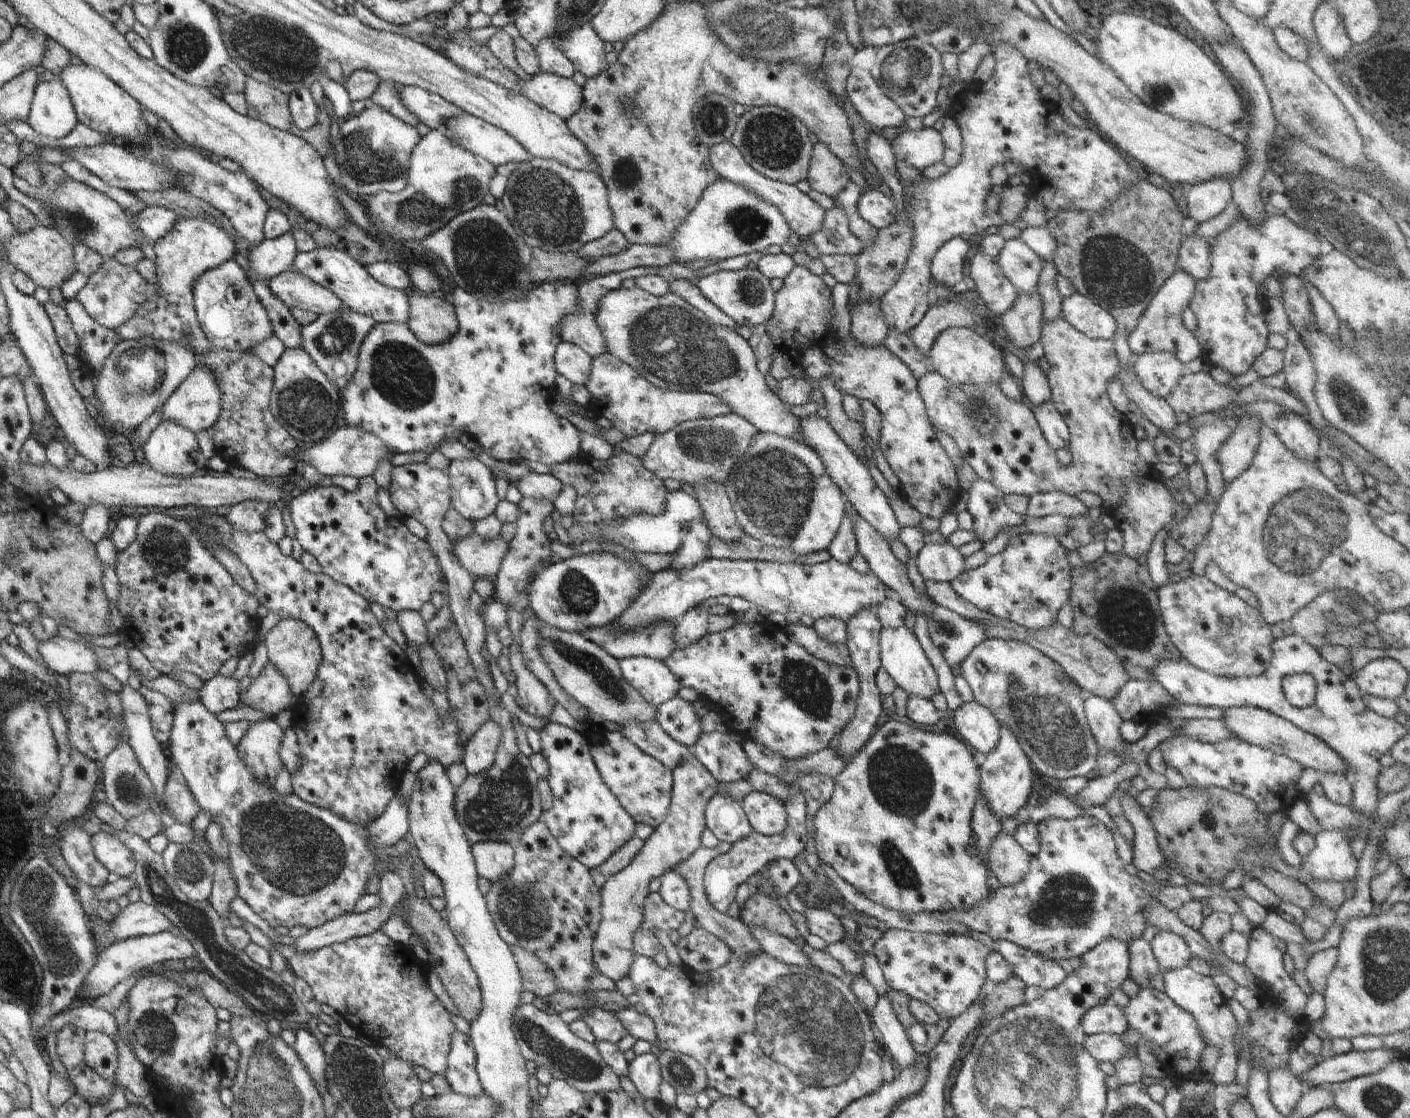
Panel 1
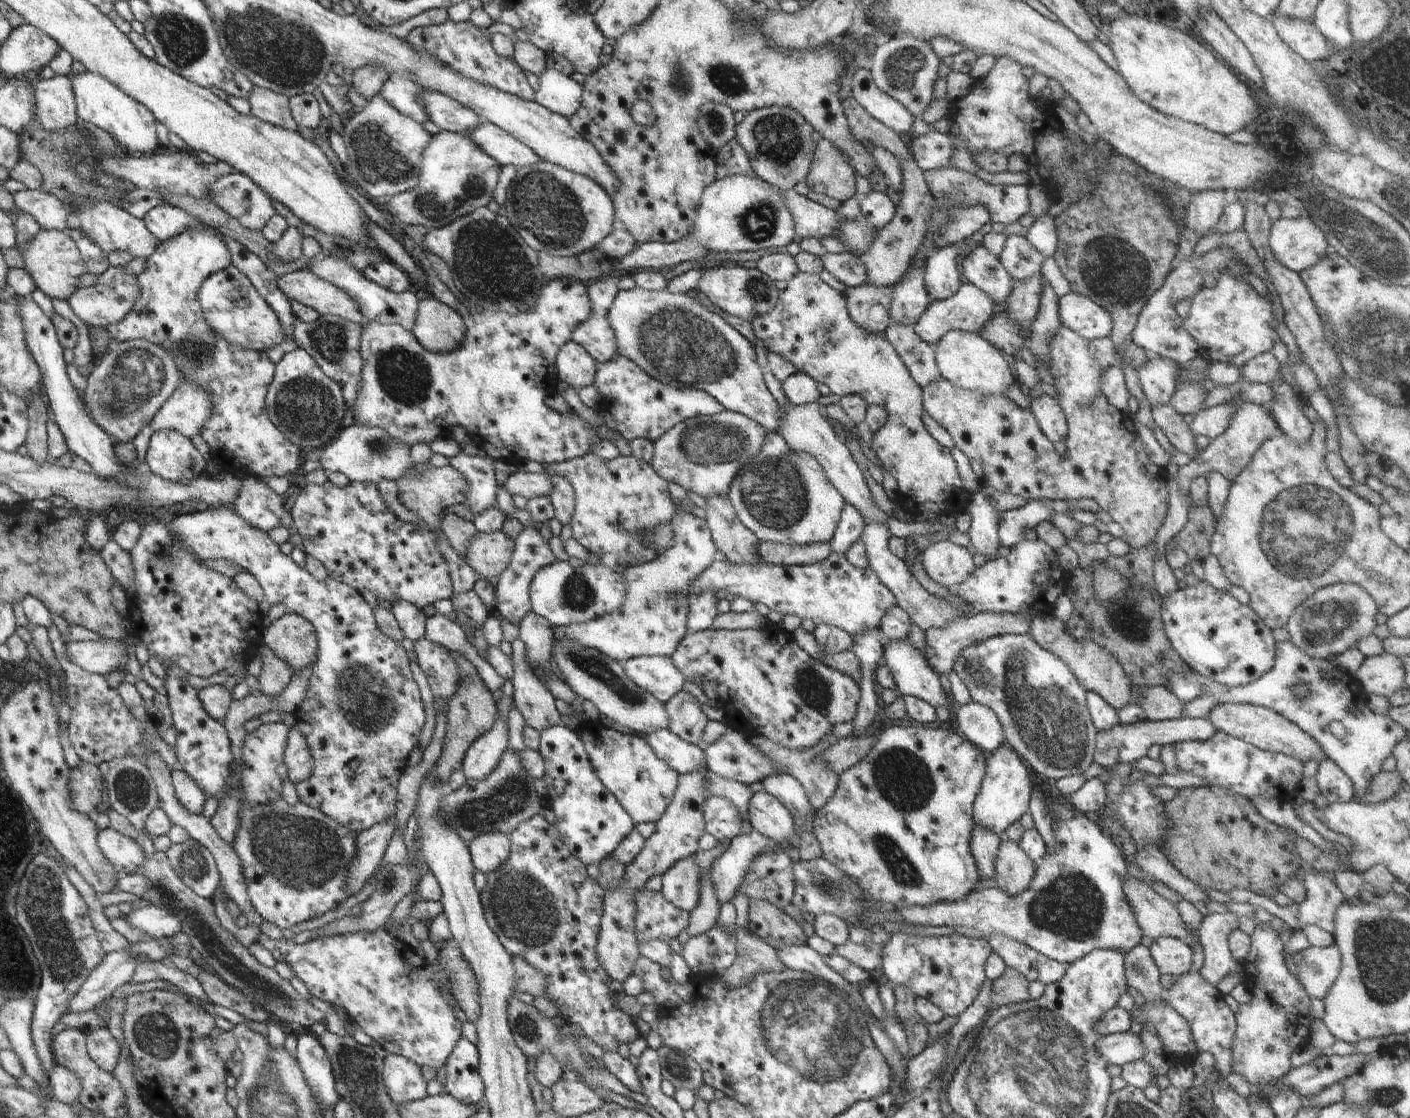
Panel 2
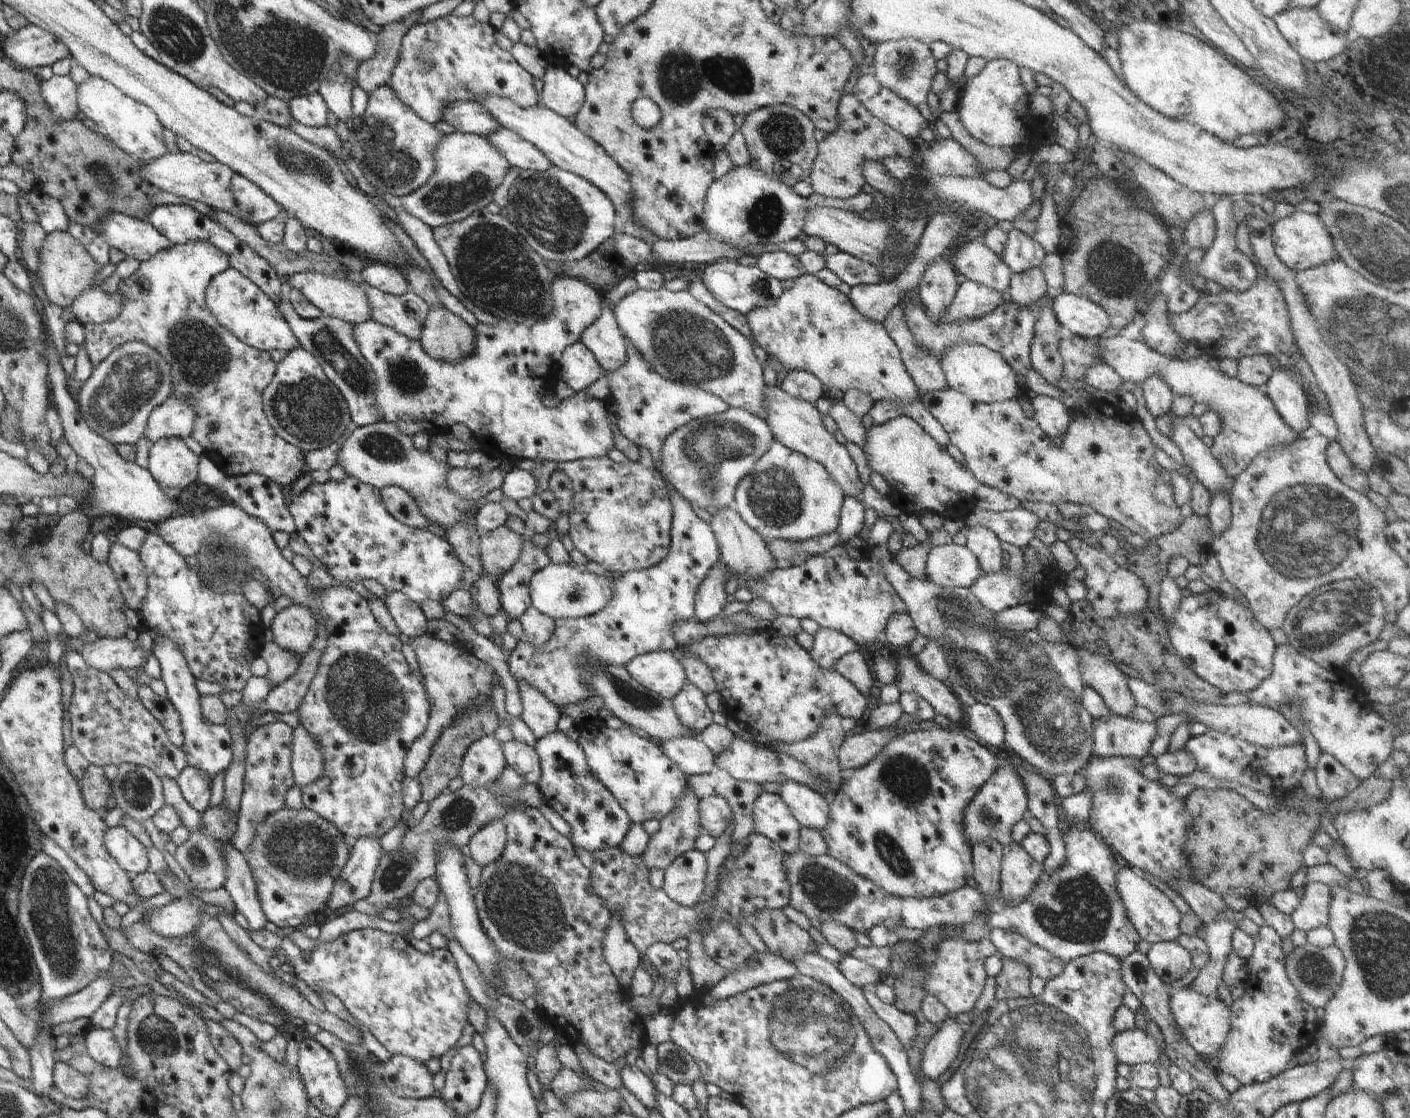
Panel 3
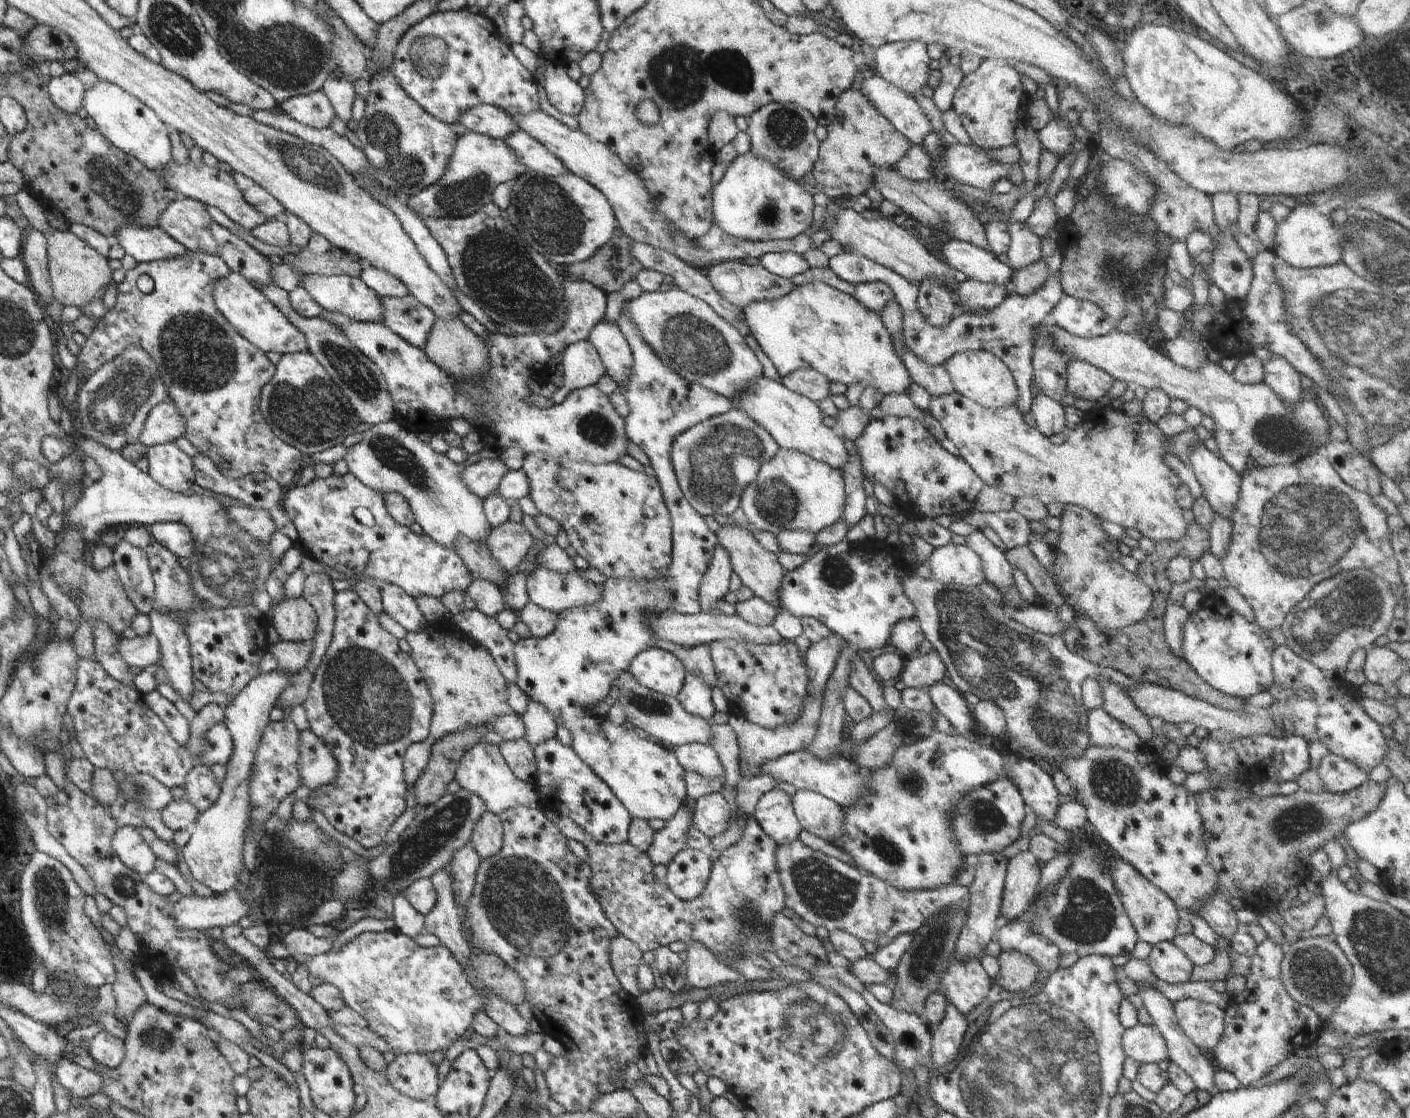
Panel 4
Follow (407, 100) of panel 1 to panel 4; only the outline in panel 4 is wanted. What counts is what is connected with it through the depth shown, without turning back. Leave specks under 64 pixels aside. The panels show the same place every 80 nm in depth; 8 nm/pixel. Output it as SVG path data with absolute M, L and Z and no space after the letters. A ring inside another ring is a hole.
M478 105L468 109L461 116L459 123L475 133L502 140L506 140L519 129L518 123L510 113L492 105Z

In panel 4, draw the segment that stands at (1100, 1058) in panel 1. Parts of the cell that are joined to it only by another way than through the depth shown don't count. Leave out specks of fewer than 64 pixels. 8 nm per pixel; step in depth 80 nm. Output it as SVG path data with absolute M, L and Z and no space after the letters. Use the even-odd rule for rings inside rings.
M1138 1023L1123 1034L1123 1049L1127 1058L1142 1063L1169 1060L1166 1041L1154 1025Z

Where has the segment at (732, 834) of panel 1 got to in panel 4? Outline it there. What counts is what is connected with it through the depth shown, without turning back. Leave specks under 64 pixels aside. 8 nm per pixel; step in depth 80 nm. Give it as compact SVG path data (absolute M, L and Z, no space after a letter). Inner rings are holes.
M710 793L695 800L693 826L706 838L716 837L728 832L735 824L730 825L732 810L721 793Z

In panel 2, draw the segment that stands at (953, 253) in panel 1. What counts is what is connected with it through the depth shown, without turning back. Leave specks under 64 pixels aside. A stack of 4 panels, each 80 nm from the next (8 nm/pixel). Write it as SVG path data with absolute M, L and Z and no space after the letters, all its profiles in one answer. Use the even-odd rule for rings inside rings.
M946 245L925 260L924 286L934 301L950 298L963 283L958 270L958 248Z

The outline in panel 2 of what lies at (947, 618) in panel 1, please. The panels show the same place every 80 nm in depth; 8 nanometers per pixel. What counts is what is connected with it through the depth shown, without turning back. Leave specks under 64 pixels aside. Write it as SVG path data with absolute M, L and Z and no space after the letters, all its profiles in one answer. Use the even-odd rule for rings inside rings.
M976 613L966 619L957 619L943 629L932 629L925 634L925 659L927 663L937 672L938 676L947 676L953 671L954 662L959 657L964 647L987 639L1003 635L1025 635L1029 632L1029 621L1024 615L1018 613Z

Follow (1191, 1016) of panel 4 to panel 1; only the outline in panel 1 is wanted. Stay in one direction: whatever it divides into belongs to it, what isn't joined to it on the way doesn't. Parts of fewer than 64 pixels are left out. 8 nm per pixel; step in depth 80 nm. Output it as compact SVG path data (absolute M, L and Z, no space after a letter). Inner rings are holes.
M1189 966L1164 971L1163 977L1165 984L1163 992L1166 993L1166 996L1197 1020L1197 1029L1207 1046L1218 1048L1219 1056L1213 1073L1214 1084L1230 1084L1233 1082L1238 1068L1234 1039L1239 1032L1239 1026L1236 1017L1228 1008L1224 995L1220 993L1216 984L1212 981L1212 977L1198 974Z

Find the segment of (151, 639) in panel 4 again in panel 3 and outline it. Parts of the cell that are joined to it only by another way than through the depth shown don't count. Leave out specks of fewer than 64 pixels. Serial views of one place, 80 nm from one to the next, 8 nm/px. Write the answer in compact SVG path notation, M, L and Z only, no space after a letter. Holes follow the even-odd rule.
M99 637L94 643L87 643L80 653L92 667L107 673L116 667L138 668L147 661L148 652L138 647L137 640L127 637Z

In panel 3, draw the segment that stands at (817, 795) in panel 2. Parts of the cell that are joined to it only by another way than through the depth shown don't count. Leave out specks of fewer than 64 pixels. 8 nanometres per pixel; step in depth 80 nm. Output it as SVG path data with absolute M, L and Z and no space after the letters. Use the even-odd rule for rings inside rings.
M826 713L824 718L819 722L816 732L805 738L804 741L788 743L772 744L769 748L780 753L792 755L796 760L805 762L816 774L820 774L823 778L823 785L830 789L833 794L836 788L840 786L840 776L842 776L842 768L839 765L838 753L841 744L844 742L846 736L842 723L842 717L836 713Z

